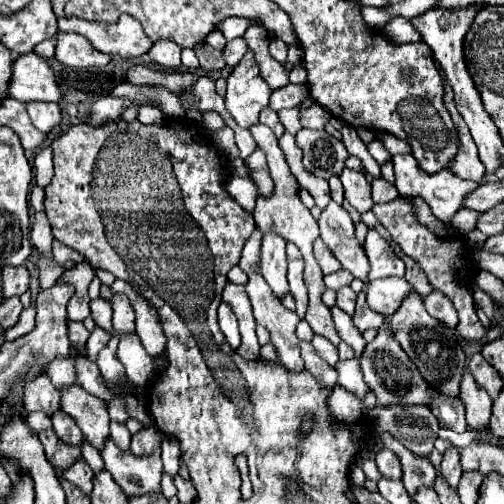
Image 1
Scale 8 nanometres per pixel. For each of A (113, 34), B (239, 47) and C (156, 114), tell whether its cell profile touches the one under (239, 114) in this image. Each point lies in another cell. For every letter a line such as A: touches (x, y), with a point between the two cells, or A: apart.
A: apart
B: touches (240, 60)
C: apart

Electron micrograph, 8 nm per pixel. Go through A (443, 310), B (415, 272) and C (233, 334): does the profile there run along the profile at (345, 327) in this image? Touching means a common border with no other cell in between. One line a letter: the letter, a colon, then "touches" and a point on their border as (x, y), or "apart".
A: apart
B: apart
C: apart

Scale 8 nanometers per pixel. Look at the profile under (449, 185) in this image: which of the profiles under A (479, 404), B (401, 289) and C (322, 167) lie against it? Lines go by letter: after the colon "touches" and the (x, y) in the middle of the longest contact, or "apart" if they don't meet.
A: apart
B: apart
C: apart

